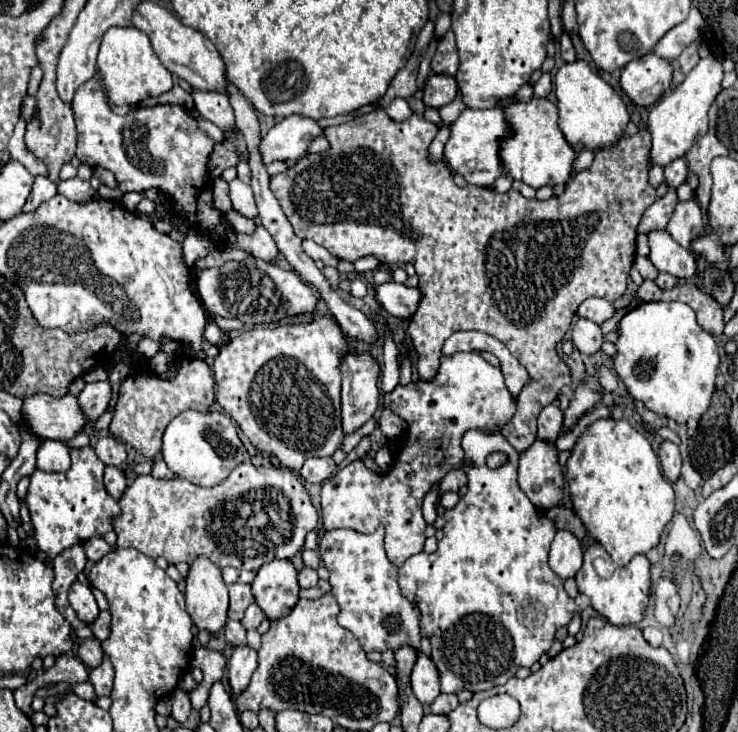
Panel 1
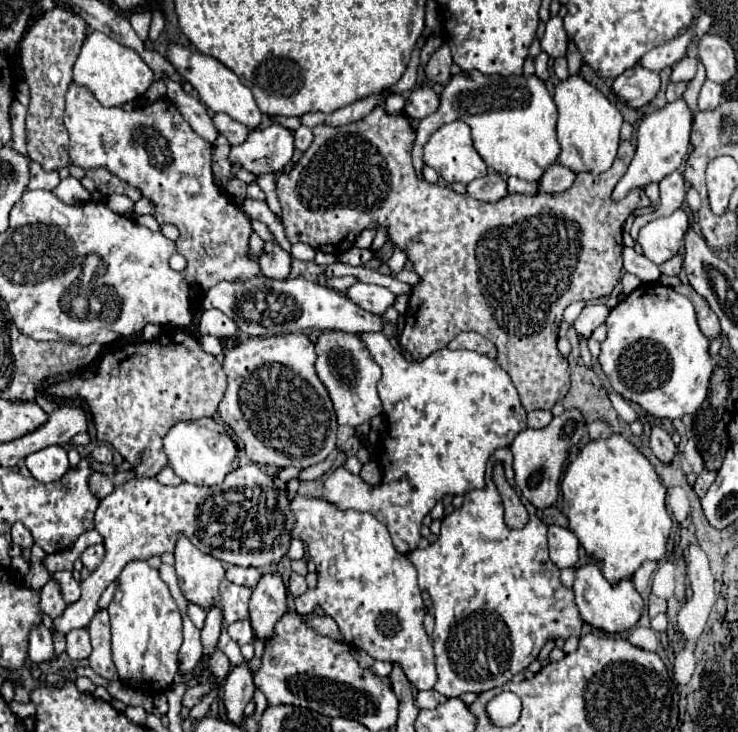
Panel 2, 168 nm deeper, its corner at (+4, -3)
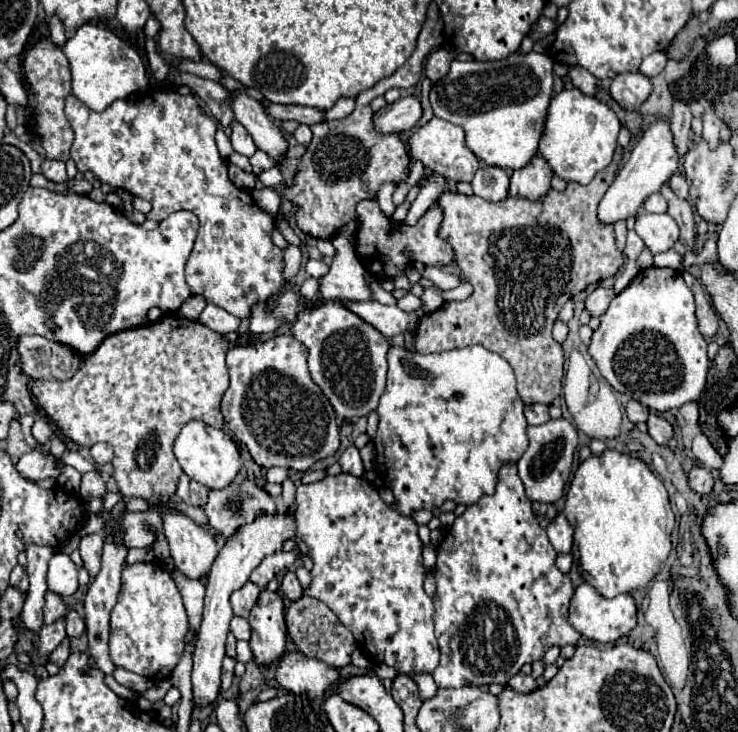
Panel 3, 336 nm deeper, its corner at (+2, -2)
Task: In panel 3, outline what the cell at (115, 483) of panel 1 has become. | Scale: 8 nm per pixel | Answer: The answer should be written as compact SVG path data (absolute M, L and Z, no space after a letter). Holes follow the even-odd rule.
M87 472L81 478L81 498L95 498L95 496L105 496L105 482L99 472Z

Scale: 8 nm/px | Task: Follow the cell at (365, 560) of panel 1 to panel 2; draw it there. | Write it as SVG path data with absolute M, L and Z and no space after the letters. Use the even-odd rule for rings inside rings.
M295 497L291 501L291 507L293 507L295 519L297 519L293 537L297 537L309 545L307 553L317 565L317 589L309 589L305 595L297 597L295 609L301 615L309 615L315 605L321 605L325 609L325 613L331 619L335 619L335 623L339 625L339 631L341 631L345 643L349 643L355 649L363 649L373 659L401 663L401 667L415 691L433 689L433 685L437 681L435 655L433 655L431 641L423 629L425 603L423 603L421 591L417 587L417 571L407 561L405 555L399 555L395 551L387 527L369 513L341 511L323 499Z

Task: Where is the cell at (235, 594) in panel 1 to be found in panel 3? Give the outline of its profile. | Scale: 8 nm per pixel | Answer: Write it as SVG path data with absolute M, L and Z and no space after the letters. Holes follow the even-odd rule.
M247 582L243 588L239 588L237 592L233 592L231 596L231 604L233 604L233 612L235 616L243 616L247 618L251 608L255 606L257 598L259 598L259 586L255 586L253 582Z

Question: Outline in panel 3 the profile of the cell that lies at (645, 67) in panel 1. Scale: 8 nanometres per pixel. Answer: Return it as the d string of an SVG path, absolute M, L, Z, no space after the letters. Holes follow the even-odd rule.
M625 72L613 78L609 94L623 110L639 110L651 94L651 80L639 72Z

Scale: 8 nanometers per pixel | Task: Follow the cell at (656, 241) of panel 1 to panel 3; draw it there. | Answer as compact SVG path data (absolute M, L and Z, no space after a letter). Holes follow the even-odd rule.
M643 212L641 216L637 216L635 232L653 254L673 248L679 238L679 226L669 214Z

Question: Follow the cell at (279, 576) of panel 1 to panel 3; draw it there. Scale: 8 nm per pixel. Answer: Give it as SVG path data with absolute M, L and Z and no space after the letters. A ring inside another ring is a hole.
M263 590L255 608L249 614L251 622L251 652L253 662L269 666L285 654L287 628L283 618L283 600L277 592Z

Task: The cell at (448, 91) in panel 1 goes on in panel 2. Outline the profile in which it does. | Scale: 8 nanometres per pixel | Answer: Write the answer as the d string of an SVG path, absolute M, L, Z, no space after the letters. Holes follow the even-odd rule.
M419 87L419 89L413 89L409 95L405 105L405 115L409 119L423 119L433 111L437 111L437 107L439 107L439 95L435 93L435 89Z

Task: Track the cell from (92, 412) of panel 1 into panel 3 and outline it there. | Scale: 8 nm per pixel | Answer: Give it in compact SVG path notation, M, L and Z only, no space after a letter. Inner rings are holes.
M39 410L35 412L35 424L33 424L33 436L41 442L41 444L47 444L49 438L53 434L53 428L49 424L49 420L45 416L39 416Z

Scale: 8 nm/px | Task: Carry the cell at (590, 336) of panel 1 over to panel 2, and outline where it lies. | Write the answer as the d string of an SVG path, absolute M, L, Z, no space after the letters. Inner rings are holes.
M589 303L589 305L581 311L581 315L575 319L573 327L575 327L579 339L589 339L591 333L593 333L601 323L605 323L605 319L607 319L607 307L605 307L605 305Z

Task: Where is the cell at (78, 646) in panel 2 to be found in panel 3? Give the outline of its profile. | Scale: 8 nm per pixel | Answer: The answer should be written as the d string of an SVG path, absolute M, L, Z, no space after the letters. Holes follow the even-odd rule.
M67 610L65 614L65 628L67 628L67 636L69 638L77 638L83 634L85 624L81 620L81 616L77 614L77 610Z

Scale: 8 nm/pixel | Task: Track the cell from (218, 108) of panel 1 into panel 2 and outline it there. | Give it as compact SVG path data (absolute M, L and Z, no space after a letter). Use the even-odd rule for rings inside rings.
M215 113L215 115L213 115L213 125L215 125L215 129L217 129L221 135L227 137L227 141L229 141L231 145L243 143L243 141L247 139L247 133L249 133L249 129L247 129L245 125L241 125L239 121L231 119L227 113Z

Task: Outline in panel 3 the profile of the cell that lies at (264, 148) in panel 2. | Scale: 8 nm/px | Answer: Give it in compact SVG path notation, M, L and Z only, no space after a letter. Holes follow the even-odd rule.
M257 150L257 152L249 158L249 162L251 162L251 166L253 166L253 174L255 174L255 176L259 176L261 172L277 166L277 162L271 160L271 158L267 158L267 154L263 154L263 150Z

